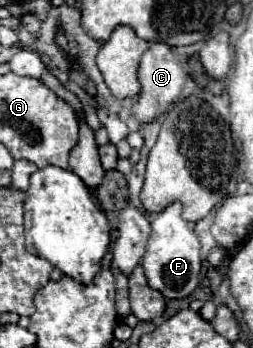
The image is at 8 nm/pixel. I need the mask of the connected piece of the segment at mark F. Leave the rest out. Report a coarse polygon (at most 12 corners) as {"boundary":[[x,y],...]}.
{"boundary":[[175,201],[151,219],[141,259],[167,299],[199,285],[199,239]]}

